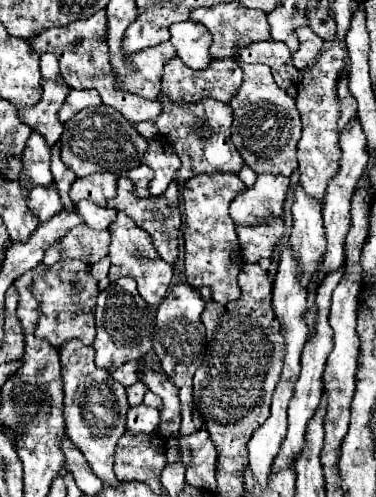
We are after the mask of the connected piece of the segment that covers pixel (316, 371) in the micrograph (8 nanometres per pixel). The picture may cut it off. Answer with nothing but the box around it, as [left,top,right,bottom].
[272,266,344,470]

